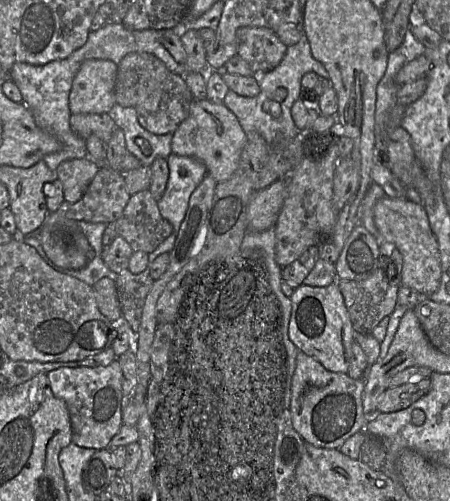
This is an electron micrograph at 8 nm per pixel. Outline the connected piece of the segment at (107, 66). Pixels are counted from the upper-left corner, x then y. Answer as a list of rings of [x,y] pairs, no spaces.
[[[85,60],[70,90],[70,113],[108,113],[116,104],[114,89],[117,72],[117,65],[110,60]]]

